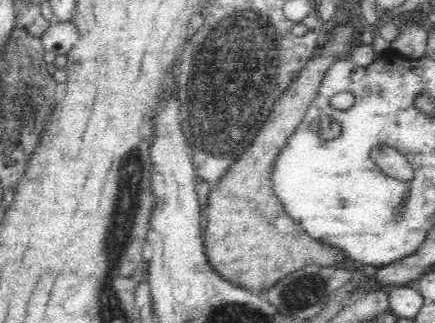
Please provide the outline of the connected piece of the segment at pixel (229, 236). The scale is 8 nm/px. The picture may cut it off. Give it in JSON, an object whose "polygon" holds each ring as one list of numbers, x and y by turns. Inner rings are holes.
{"polygon":[[338,17,326,28,327,34,321,39,316,52,310,56,310,59,304,64,304,67,298,72,294,81,289,83,286,91,280,96,280,99,274,104,273,111,270,112,270,118,267,119,264,126,258,133,255,143,247,150,245,155,240,156,238,162,232,165,227,175,221,180,221,183,210,189,210,199,208,199,205,219,207,221,206,229,203,230,205,240,205,253,210,264,228,280,240,284,244,289,251,291,266,292,270,286,273,286,282,276,288,275,291,271,304,267,310,263,315,265,336,266,344,256,345,252,340,247,335,247,324,240,314,239,300,222,294,221,292,216,284,209,284,204,274,192,274,163,281,155,282,149,286,147,289,140,295,135,298,127,304,122,306,113,316,97,318,89,322,85,324,75,328,69,334,66,340,59,349,59,352,47,357,43,364,41,364,36,357,22,350,19,344,20]]}

